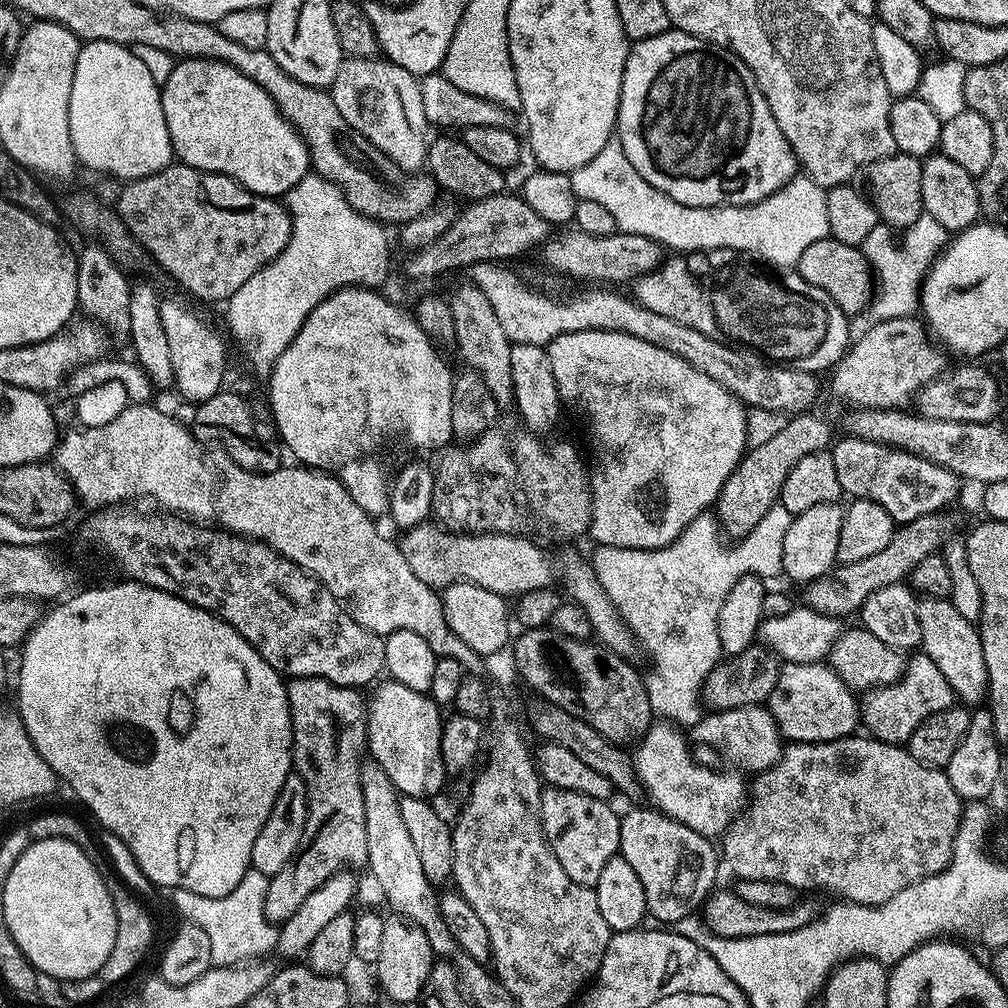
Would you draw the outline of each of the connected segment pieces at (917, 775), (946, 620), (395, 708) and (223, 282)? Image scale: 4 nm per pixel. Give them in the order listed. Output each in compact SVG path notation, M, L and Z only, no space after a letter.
M867 734L843 736L840 740L831 740L821 744L789 743L780 753L780 760L772 768L759 773L750 784L750 803L737 816L722 837L722 860L728 863L730 871L740 880L765 880L766 882L786 882L786 886L803 890L817 888L820 892L829 892L832 898L850 904L874 906L890 902L898 890L918 882L922 874L935 874L952 861L952 851L956 835L960 829L960 815L964 813L964 804L959 794L950 786L950 778L943 768L927 768L918 758L909 754L907 747L887 744Z
M924 596L917 603L918 626L922 626L920 648L942 670L946 682L950 682L953 697L961 705L976 706L987 697L988 675L986 674L986 654L982 654L979 627L973 621L962 618L954 610L951 600L943 596Z
M391 678L385 681L385 684L377 683L371 689L372 697L369 695L366 700L367 751L372 751L371 759L386 770L386 778L390 778L397 792L432 798L446 779L442 762L444 720L440 716L441 705L431 695L410 690L410 686L402 686L402 682Z
M173 162L168 167L163 168L161 172L155 172L137 180L127 181L121 188L124 189L121 190L120 197L114 200L114 207L117 214L122 218L124 225L128 228L128 233L148 251L149 257L155 263L157 260L189 292L189 294L187 293L189 297L197 296L200 300L227 302L238 290L238 286L243 286L245 282L250 282L250 278L254 278L254 274L259 268L266 266L274 258L278 258L278 254L282 254L282 250L286 246L286 242L290 240L290 234L292 233L292 216L279 199L270 196L259 196L250 190L246 190L241 184L234 182L228 176L219 176L213 172L203 172L197 168L192 168L188 164Z

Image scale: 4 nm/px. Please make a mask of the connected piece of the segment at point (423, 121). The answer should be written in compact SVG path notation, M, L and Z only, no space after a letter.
M350 56L341 62L330 95L334 106L338 106L338 111L342 113L342 118L346 118L346 122L350 122L350 126L354 126L354 130L358 130L362 138L369 140L382 155L390 158L403 172L416 174L425 167L430 143L430 135L428 136L430 125L426 118L426 110L422 110L420 80L412 76L410 70L402 70L402 66L387 58Z

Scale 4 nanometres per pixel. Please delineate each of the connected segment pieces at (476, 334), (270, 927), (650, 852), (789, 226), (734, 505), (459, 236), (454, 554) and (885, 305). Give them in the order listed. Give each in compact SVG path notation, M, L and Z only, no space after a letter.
M465 282L456 284L452 293L447 293L446 299L450 306L450 314L454 314L454 348L460 351L460 356L465 360L471 371L477 372L486 382L490 394L496 400L497 405L511 405L513 403L512 391L514 390L514 378L510 374L510 350L512 341L506 338L506 330L498 323L494 314L494 306L490 306L490 298L478 285Z
M249 868L248 873L222 898L202 898L185 888L177 888L171 893L178 911L185 921L202 926L210 938L210 954L213 965L235 966L253 958L263 957L264 952L271 953L276 946L277 925L266 918L264 903L270 877L258 870Z
M655 807L632 808L620 816L620 850L619 855L630 862L634 874L642 881L642 890L646 890L646 906L648 916L659 920L661 925L674 926L682 918L693 915L712 895L716 884L716 860L718 864L718 848L709 837L690 830L690 826L682 826L674 818L670 818Z
M613 138L590 158L586 166L582 166L575 173L572 185L577 197L581 200L598 202L614 217L617 229L630 234L642 234L646 238L656 240L665 249L675 250L680 254L690 252L709 252L715 248L729 248L754 254L757 261L771 266L776 270L788 270L797 264L802 258L802 250L811 246L813 242L829 239L828 219L826 218L827 191L810 179L809 176L797 174L793 176L786 186L782 186L774 194L770 194L762 202L747 204L746 206L723 205L718 208L695 208L694 206L682 206L682 202L674 202L662 190L650 186L634 166L630 166L630 158L626 158L626 150L622 150L619 139Z
M793 415L784 423L781 432L766 442L766 446L748 448L739 466L732 471L730 478L726 478L726 486L722 486L720 497L714 505L714 515L729 537L739 538L754 530L766 510L779 501L786 474L790 474L790 470L794 470L794 466L798 466L799 460L806 458L806 454L823 452L833 443L831 426L822 417L812 415Z
M501 194L491 196L482 200L471 201L468 208L457 215L456 221L442 233L437 240L430 242L425 248L417 248L409 251L408 261L404 264L404 272L408 276L413 276L416 280L424 280L427 276L438 276L442 272L448 272L451 268L471 269L473 264L481 262L508 262L511 256L520 256L523 252L528 252L531 248L543 245L550 236L550 225L542 214L537 214L535 210L530 210L526 206L523 195L508 196Z
M425 522L414 528L407 529L407 531L405 531L401 536L404 537L399 537L398 543L402 558L406 558L406 562L410 562L410 570L414 570L414 574L418 574L418 578L422 582L426 582L426 586L430 586L431 588L435 588L437 590L449 588L449 586L452 584L457 584L458 582L470 582L474 586L482 586L482 590L490 590L499 596L505 598L518 598L524 592L549 587L549 585L553 583L552 580L554 580L554 572L552 576L552 564L548 561L547 554L544 553L534 541L527 540L527 535L524 534L513 534L511 532L449 532L443 527L437 526L435 523Z
M927 213L920 215L917 222L906 228L892 228L883 222L876 225L866 242L860 245L876 281L866 312L873 323L915 315L919 311L923 279L939 253L947 247L949 239L950 234L945 227Z

